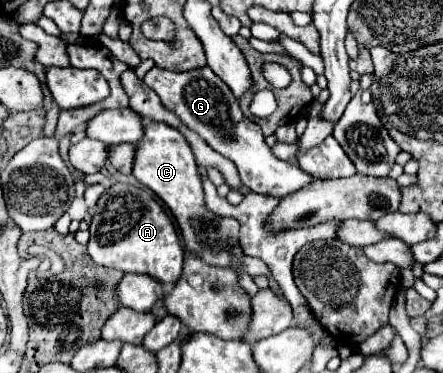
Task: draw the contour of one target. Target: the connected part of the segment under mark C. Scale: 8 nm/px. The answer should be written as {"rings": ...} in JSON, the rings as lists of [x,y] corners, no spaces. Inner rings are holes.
{"rings":[[[148,122],[146,124],[146,134],[142,138],[142,142],[136,148],[136,160],[134,160],[134,170],[132,174],[150,190],[154,190],[158,194],[158,198],[170,208],[170,212],[174,214],[180,230],[182,230],[182,238],[184,238],[184,246],[188,248],[188,252],[196,252],[196,256],[200,256],[200,260],[204,260],[204,264],[212,264],[218,268],[232,268],[232,248],[238,244],[240,240],[240,224],[238,220],[232,218],[220,218],[214,212],[206,210],[204,204],[204,190],[202,190],[202,176],[198,172],[194,154],[190,150],[190,144],[186,142],[186,138],[172,126],[164,124],[164,122]]]}

